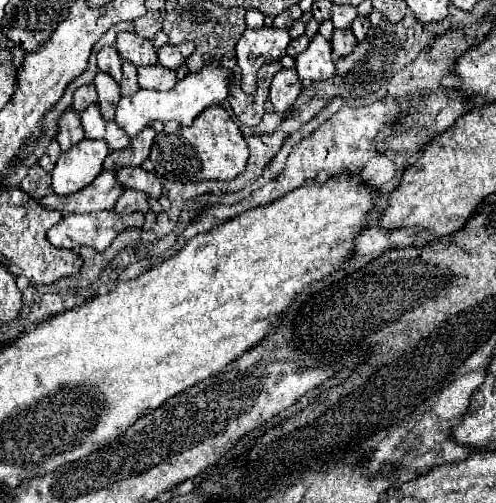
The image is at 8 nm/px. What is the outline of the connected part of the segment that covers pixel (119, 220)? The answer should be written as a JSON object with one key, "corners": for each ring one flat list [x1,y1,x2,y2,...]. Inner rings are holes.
{"corners":[[97,211,97,213,67,213,63,215,61,223,51,227,47,239,55,247,75,249,79,245,89,245,97,251,105,251,111,241,127,227,141,227,143,213,117,213]]}

